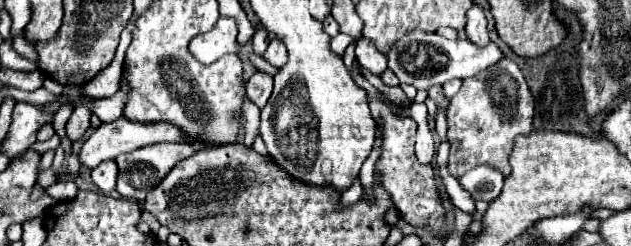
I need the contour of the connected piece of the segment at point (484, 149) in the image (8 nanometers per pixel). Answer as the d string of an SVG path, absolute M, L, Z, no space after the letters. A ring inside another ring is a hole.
M502 59L494 67L488 67L486 71L480 71L478 75L462 81L462 87L452 97L446 115L448 115L448 141L452 145L450 147L450 159L448 159L450 175L454 179L460 179L466 171L470 171L470 167L488 165L506 177L506 175L510 175L508 157L510 157L510 151L514 147L514 139L518 135L530 135L530 131L532 131L534 99L532 99L532 93L526 85L526 79L524 79L520 67L510 59Z

